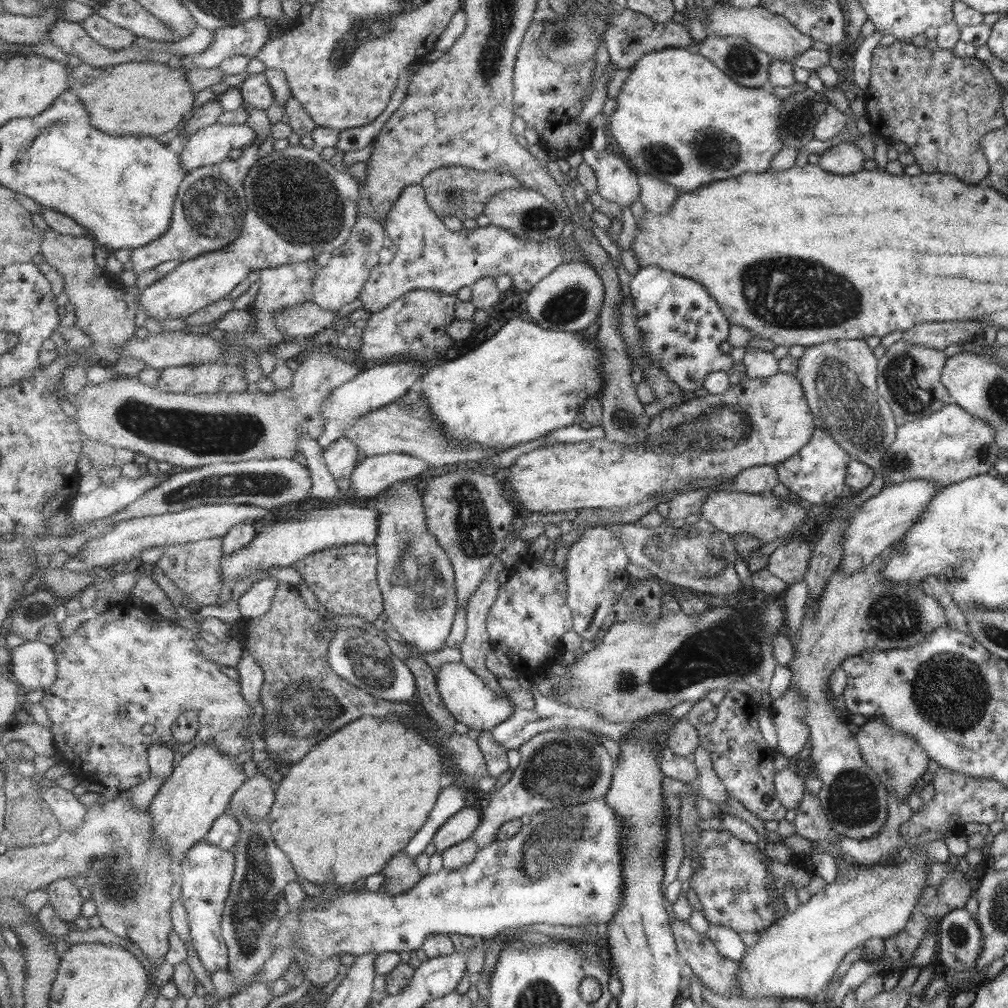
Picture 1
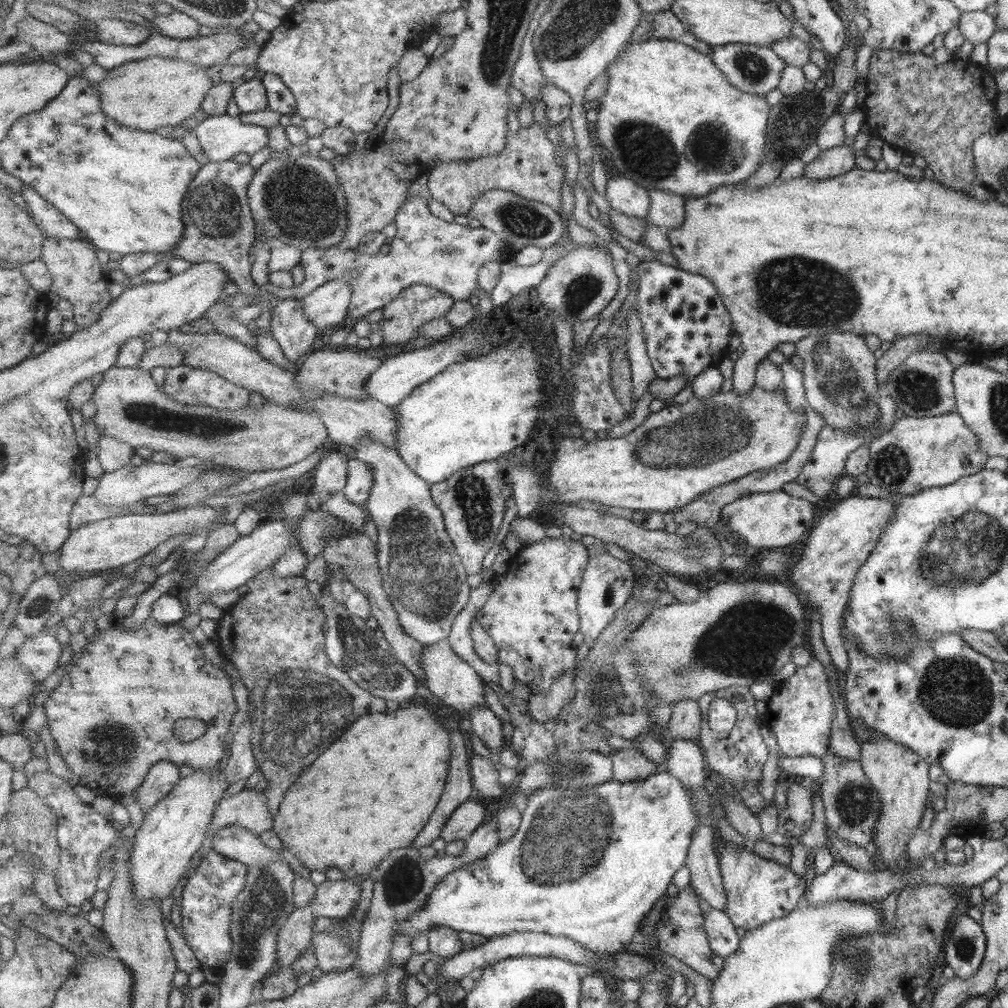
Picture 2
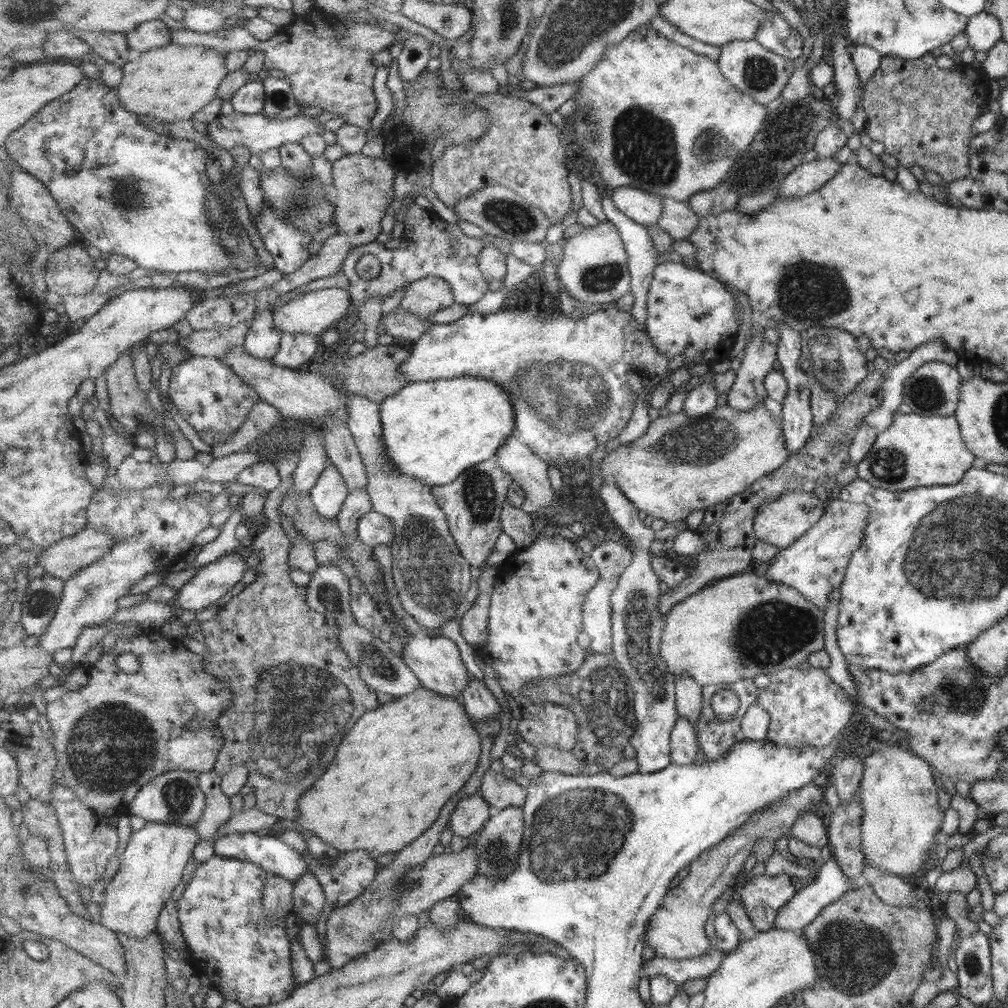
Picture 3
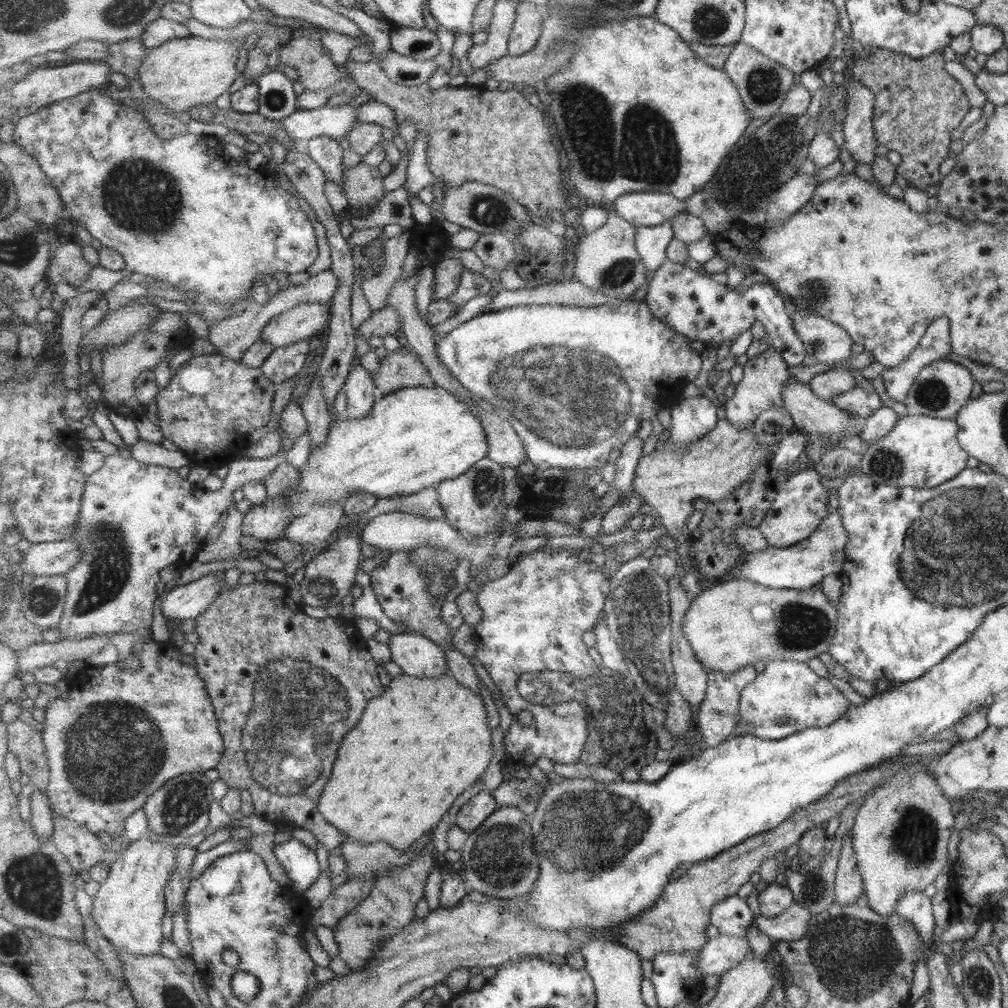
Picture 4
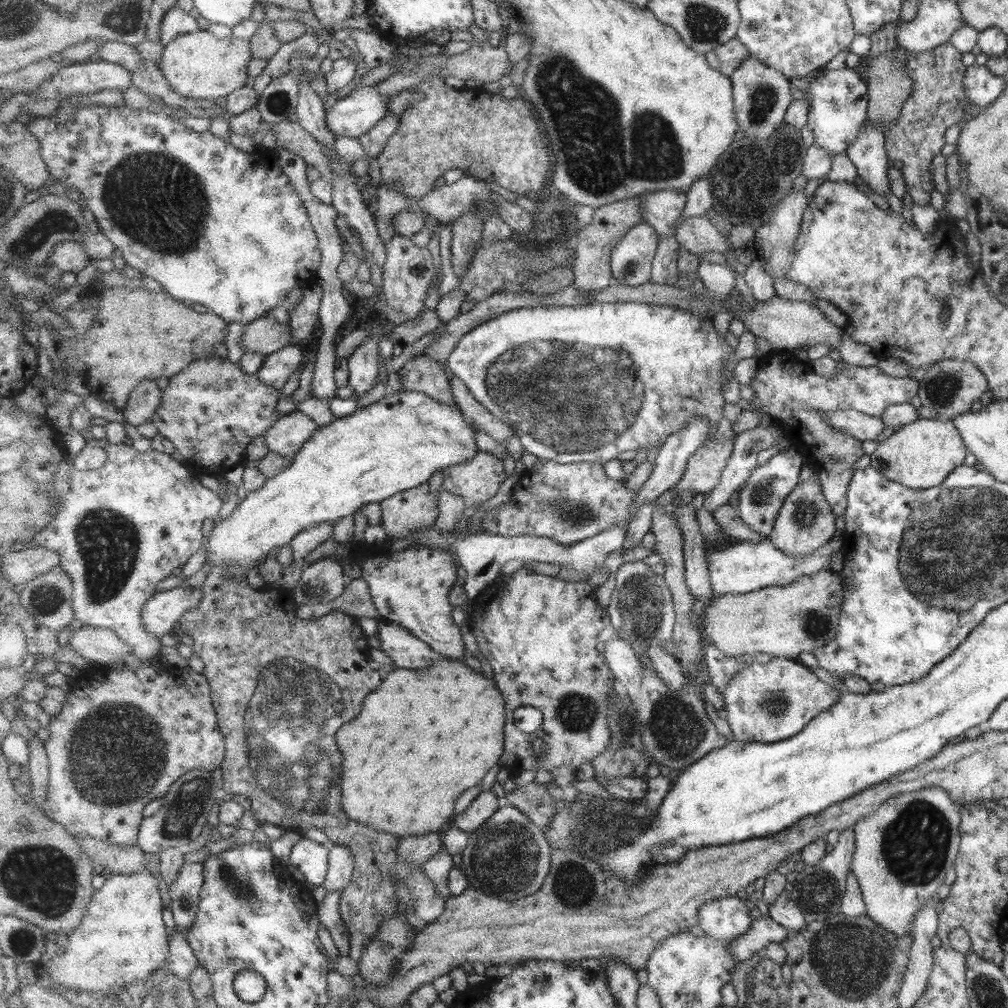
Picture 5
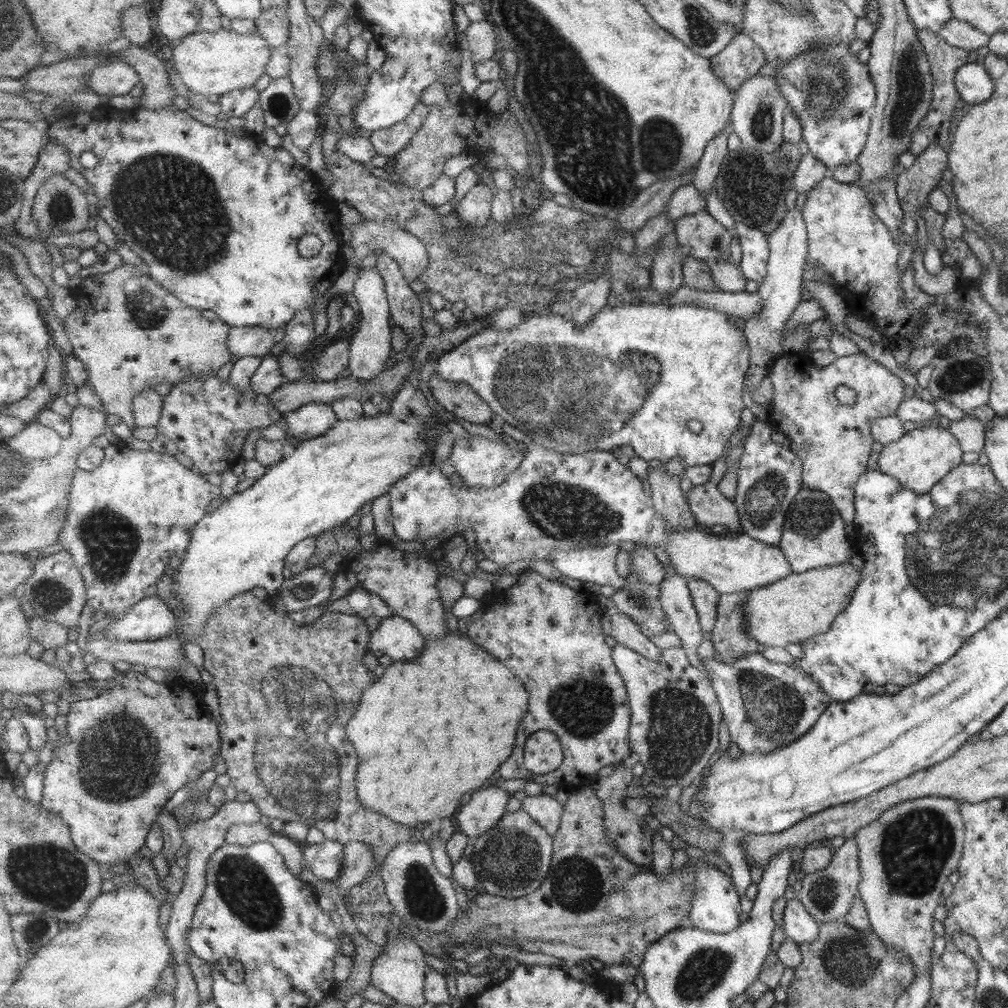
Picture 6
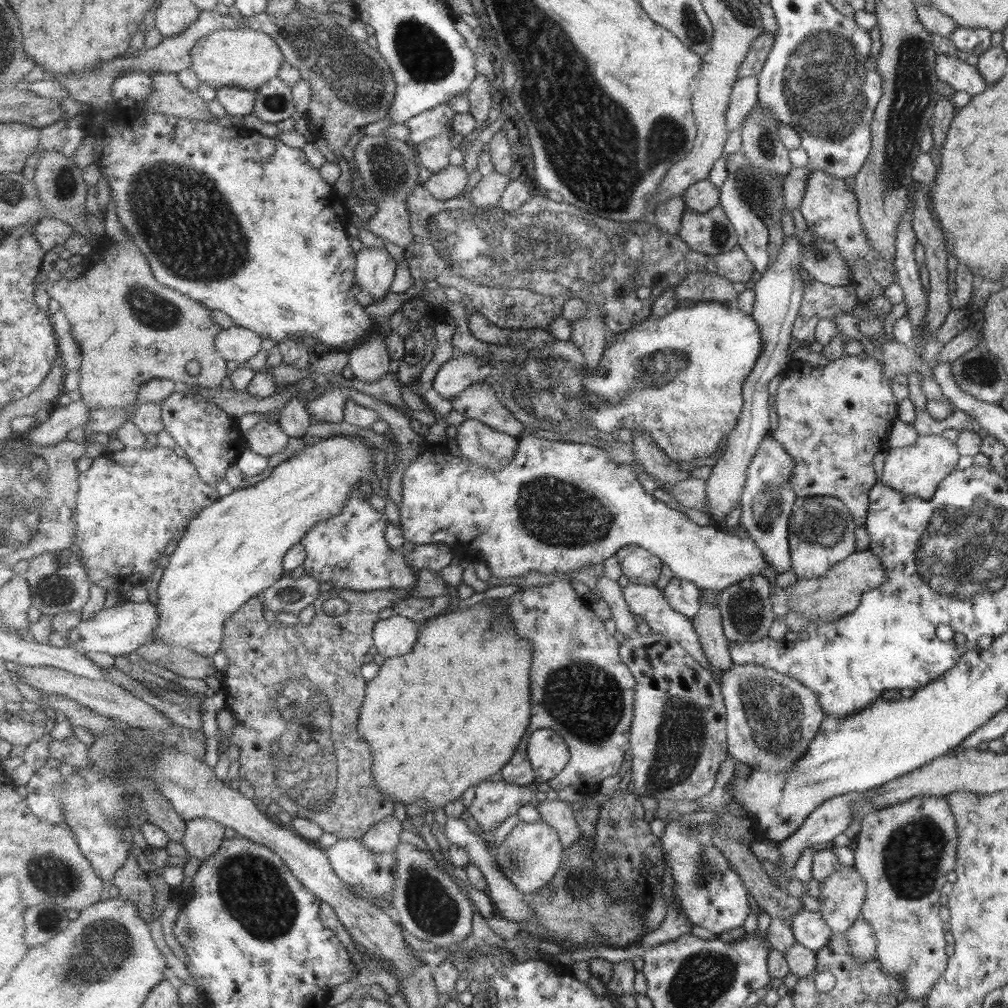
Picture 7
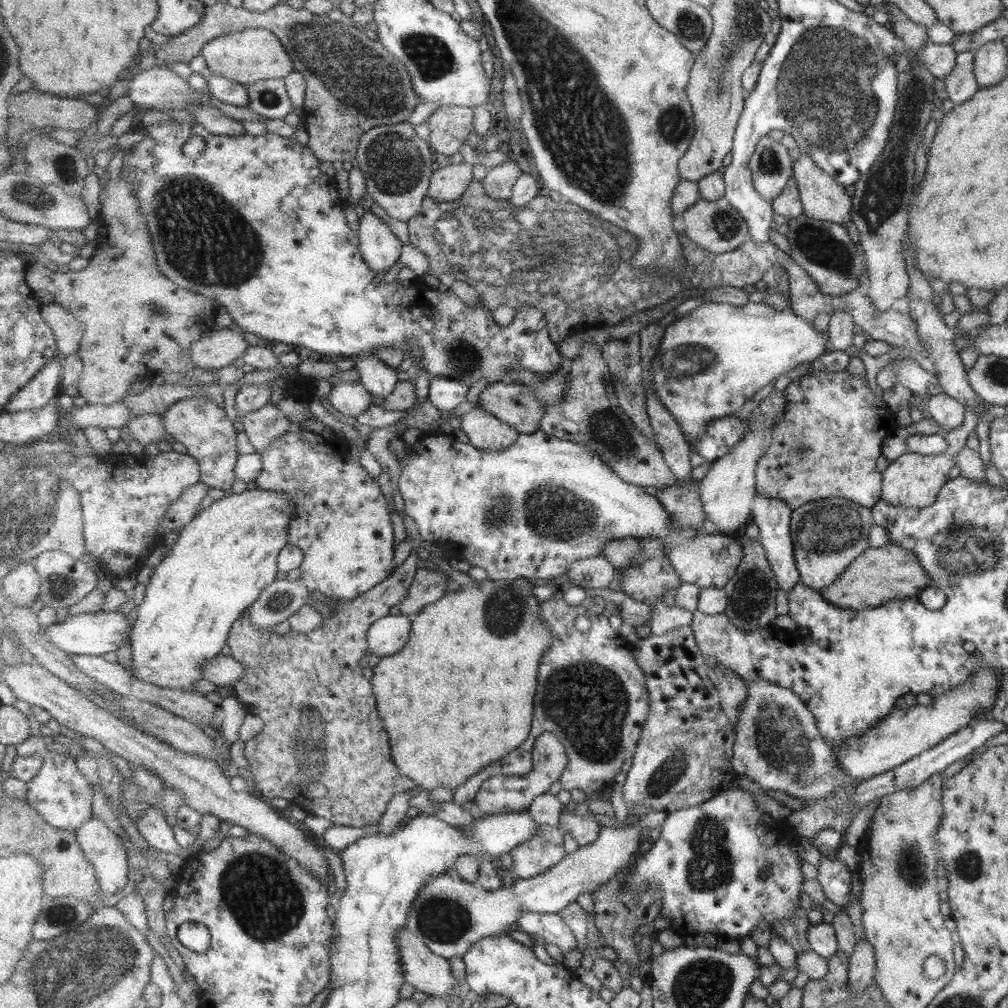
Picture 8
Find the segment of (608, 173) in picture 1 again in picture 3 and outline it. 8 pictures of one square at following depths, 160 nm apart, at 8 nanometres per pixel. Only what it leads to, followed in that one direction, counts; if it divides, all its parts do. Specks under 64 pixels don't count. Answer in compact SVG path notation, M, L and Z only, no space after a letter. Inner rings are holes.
M620 186L611 191L611 197L621 212L638 223L658 224L663 214L663 196L637 187Z

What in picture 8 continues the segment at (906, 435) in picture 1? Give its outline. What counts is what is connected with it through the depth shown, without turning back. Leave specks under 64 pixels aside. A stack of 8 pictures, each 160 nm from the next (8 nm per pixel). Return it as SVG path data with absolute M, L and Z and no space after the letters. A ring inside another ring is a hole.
M905 450L889 462L883 470L880 484L880 498L891 506L923 508L933 504L936 494L948 479L949 469L954 460L948 453L922 455Z

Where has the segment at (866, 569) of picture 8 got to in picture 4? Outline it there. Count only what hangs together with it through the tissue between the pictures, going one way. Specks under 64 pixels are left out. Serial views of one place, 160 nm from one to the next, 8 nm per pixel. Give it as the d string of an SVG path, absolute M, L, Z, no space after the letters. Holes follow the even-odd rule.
M726 578L707 585L692 599L682 626L696 657L709 670L735 673L743 666L762 660L791 660L805 663L825 652L831 644L837 620L836 608L821 593L820 583L805 590L769 588L745 579Z

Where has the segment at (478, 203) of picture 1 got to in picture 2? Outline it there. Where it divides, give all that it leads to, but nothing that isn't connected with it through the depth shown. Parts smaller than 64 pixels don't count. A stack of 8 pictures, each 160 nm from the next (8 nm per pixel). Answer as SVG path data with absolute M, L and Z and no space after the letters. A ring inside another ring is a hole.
M536 122L529 127L520 127L517 133L509 132L505 150L495 156L438 161L429 173L428 185L432 199L442 203L453 214L470 216L477 200L493 189L513 191L525 198L544 202L559 214L562 213L561 190L565 171L557 164L555 145L547 138L545 128Z

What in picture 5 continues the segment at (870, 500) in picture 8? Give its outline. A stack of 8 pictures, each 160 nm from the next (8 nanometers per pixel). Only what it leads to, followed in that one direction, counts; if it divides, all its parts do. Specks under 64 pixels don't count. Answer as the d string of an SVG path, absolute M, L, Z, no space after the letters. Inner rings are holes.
M786 351L771 352L762 356L748 385L753 390L753 399L749 404L754 406L754 409L743 409L739 417L730 424L731 430L736 435L757 427L764 414L779 424L787 424L789 428L796 429L802 434L806 444L797 445L798 453L817 473L822 495L836 517L844 513L847 487L852 475L851 465L863 456L863 451L861 441L833 429L826 422L826 414L829 411L851 408L869 416L879 416L889 405L907 403L918 390L915 374L902 378L891 377L875 365L855 366L843 360L836 363L834 376L825 378L815 374L809 363Z

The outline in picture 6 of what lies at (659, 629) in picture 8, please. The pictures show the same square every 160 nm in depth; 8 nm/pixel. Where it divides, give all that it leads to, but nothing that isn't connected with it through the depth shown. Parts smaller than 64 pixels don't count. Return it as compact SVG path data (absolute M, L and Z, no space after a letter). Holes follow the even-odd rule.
M611 544L597 548L562 551L557 549L550 558L550 564L565 576L582 583L612 586L619 590L627 584L627 577L617 574L615 560L623 544ZM755 652L741 657L731 664L721 663L713 657L702 658L702 661L720 699L730 742L735 743L742 754L769 754L795 742L813 726L817 717L831 701L810 676L791 665L767 660L761 653Z

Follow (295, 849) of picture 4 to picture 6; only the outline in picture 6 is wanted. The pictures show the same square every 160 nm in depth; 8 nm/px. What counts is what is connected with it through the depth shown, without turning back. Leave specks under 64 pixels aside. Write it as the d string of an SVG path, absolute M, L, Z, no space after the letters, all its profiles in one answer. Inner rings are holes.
M325 839L319 844L307 845L302 852L302 861L306 862L313 874L323 879L339 880L345 870L344 843Z

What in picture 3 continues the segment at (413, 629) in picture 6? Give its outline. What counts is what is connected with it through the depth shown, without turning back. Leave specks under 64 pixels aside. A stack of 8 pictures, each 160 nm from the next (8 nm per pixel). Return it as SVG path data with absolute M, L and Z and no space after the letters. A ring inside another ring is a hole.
M414 635L413 638L403 643L401 658L407 666L413 669L422 686L427 690L435 690L439 694L462 699L462 691L470 683L470 672L466 664L463 664L461 652L459 652L457 643L454 640L444 636Z

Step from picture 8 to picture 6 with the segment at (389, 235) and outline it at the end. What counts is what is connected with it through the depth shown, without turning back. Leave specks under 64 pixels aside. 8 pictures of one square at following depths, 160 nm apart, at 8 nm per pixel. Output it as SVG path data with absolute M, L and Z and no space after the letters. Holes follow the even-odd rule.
M377 268L360 269L355 282L353 296L358 302L359 314L362 316L360 327L350 341L350 366L351 372L361 380L371 380L383 373L387 360L391 356L392 345L392 314L385 279Z

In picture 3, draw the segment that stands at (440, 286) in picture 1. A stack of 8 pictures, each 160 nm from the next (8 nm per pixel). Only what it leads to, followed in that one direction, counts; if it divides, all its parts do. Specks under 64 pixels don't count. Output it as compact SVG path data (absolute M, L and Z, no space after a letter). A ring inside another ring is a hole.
M415 203L408 208L403 224L404 230L400 238L401 244L397 247L397 249L387 250L383 244L373 241L369 244L358 246L350 251L348 258L343 264L342 272L345 274L345 277L350 280L350 288L348 292L350 293L353 306L358 306L360 310L362 306L365 306L365 304L368 301L371 301L371 299L387 298L401 287L405 287L405 285L409 285L409 283L411 285L416 281L428 277L445 279L445 281L453 287L453 295L455 296L455 300L460 304L469 306L480 302L481 298L484 298L485 294L489 292L489 282L485 280L484 274L480 270L480 263L478 262L481 251L485 249L485 242L483 242L483 240L467 236L467 234L459 228L457 223L446 222L445 220L439 218L433 210L423 209ZM366 254L376 255L382 267L379 275L372 280L363 280L363 278L355 272L355 266L357 266L359 258Z

